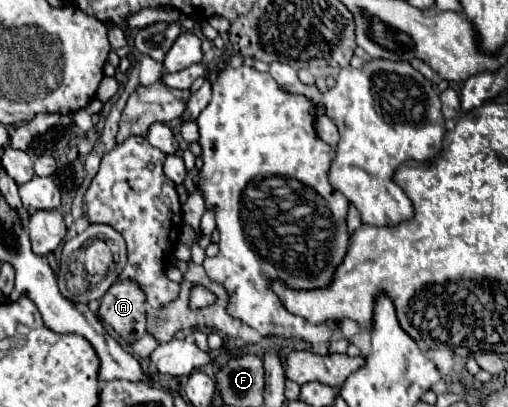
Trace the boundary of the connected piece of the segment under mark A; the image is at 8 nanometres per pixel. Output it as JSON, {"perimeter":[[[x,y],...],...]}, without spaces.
{"perimeter":[[[118,280],[110,286],[110,290],[100,300],[98,316],[110,324],[116,334],[120,334],[126,342],[136,342],[146,334],[146,310],[144,310],[142,292],[134,288],[134,284],[126,284],[126,280]]]}

